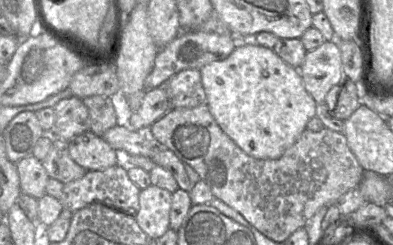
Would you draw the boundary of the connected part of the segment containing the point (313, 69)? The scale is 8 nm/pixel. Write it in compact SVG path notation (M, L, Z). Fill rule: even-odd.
M325 41L316 49L307 51L299 71L306 91L317 104L324 102L329 90L344 78L339 47L333 41Z

